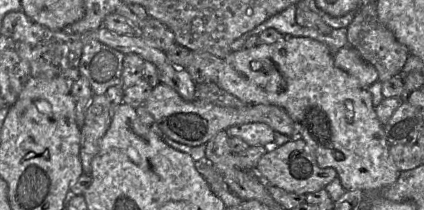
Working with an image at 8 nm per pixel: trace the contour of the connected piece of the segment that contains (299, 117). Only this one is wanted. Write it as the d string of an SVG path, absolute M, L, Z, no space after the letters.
M284 36L274 43L259 44L252 48L241 48L237 51L231 51L223 59L223 66L218 74L216 83L221 89L234 95L247 105L264 104L283 108L293 121L296 137L304 140L312 148L320 168L334 168L337 171L337 177L345 190L360 189L365 194L377 194L382 188L393 185L399 177L401 172L397 169L389 153L390 145L385 136L384 125L380 123L376 115L376 108L373 106L371 94L368 89L361 87L352 76L335 66L334 56L324 43L306 37Z

